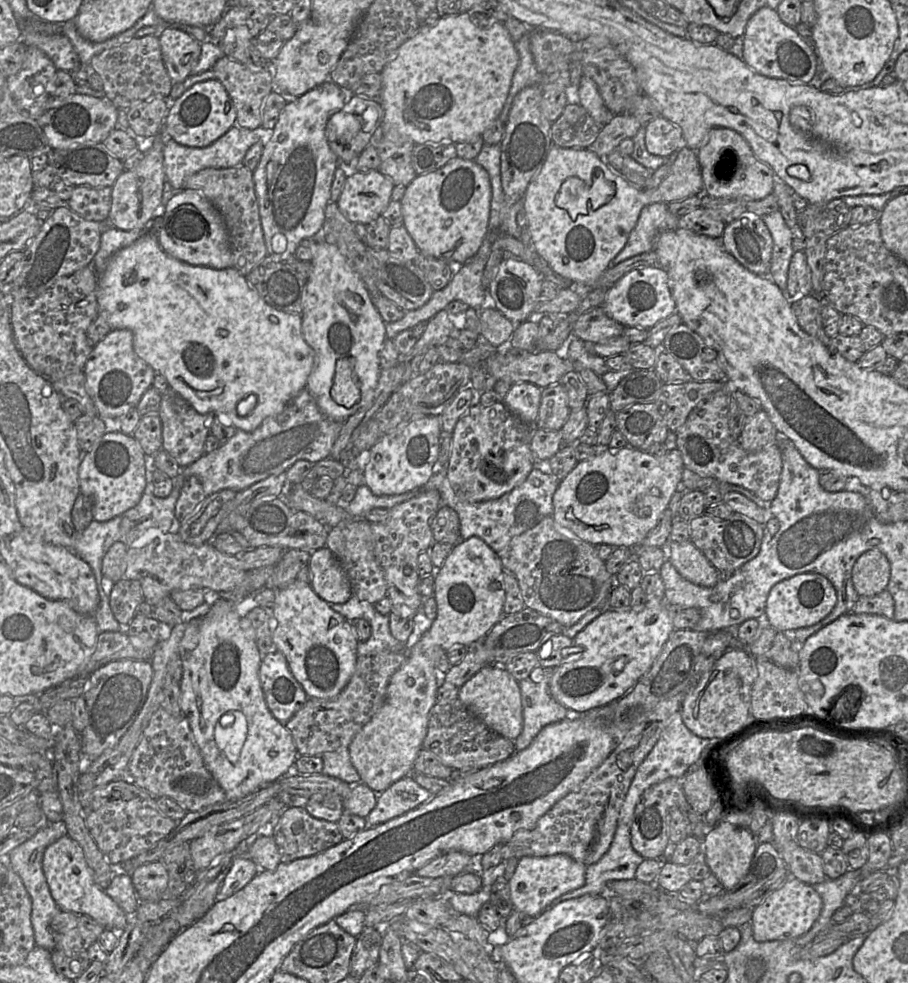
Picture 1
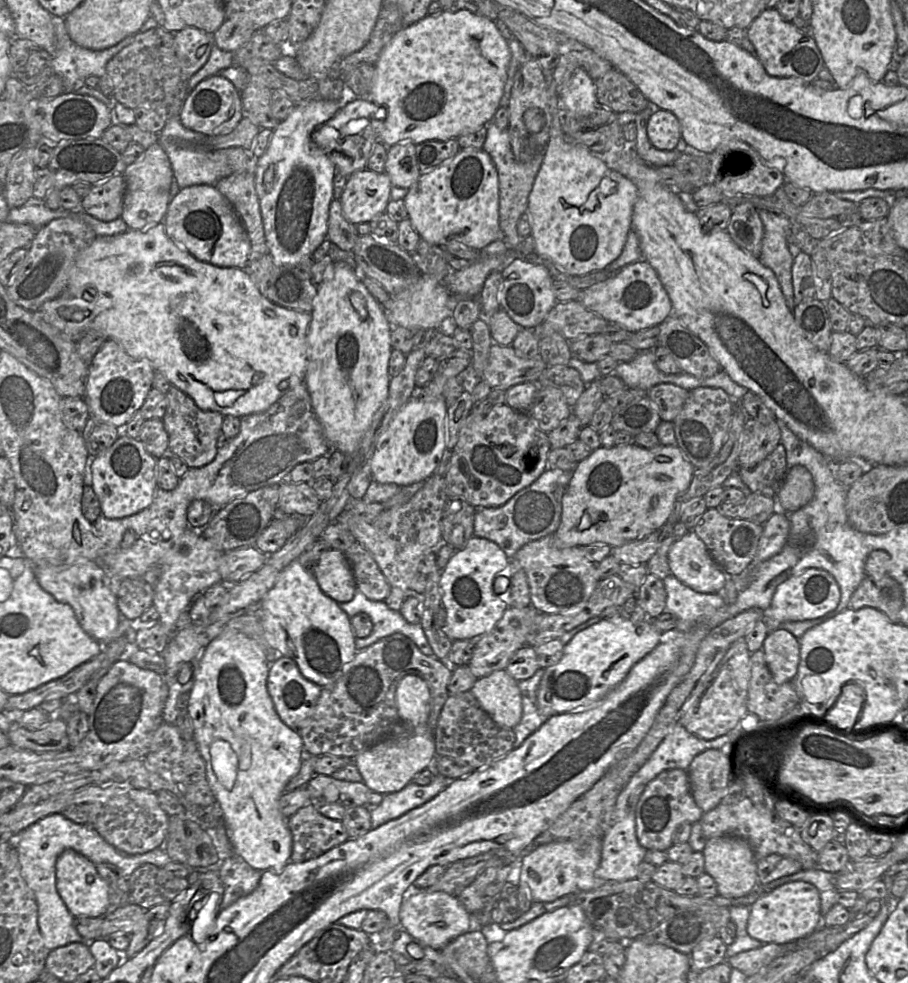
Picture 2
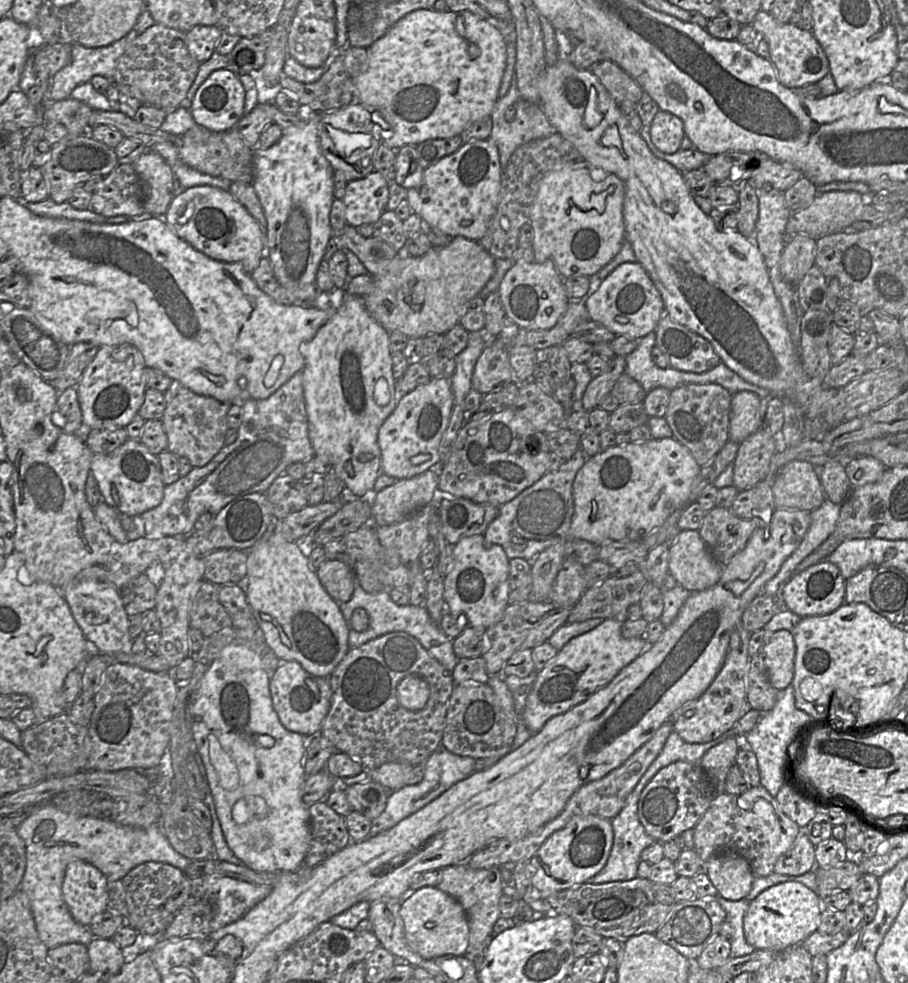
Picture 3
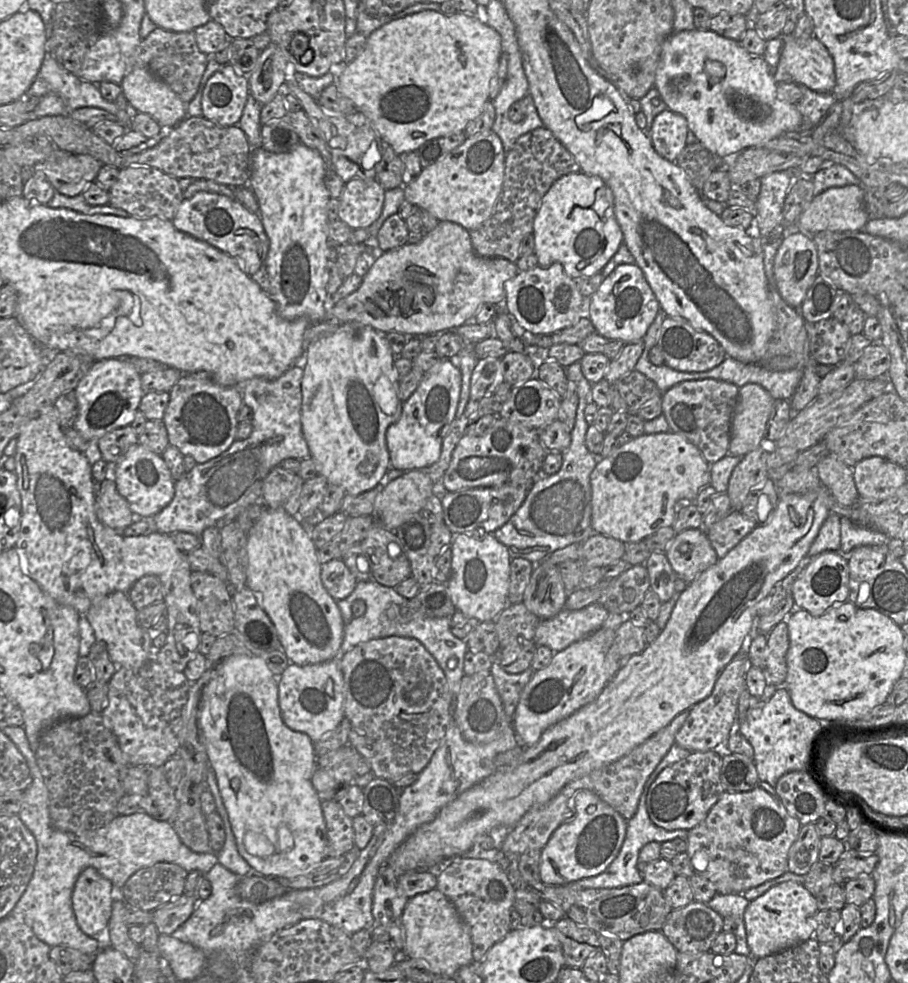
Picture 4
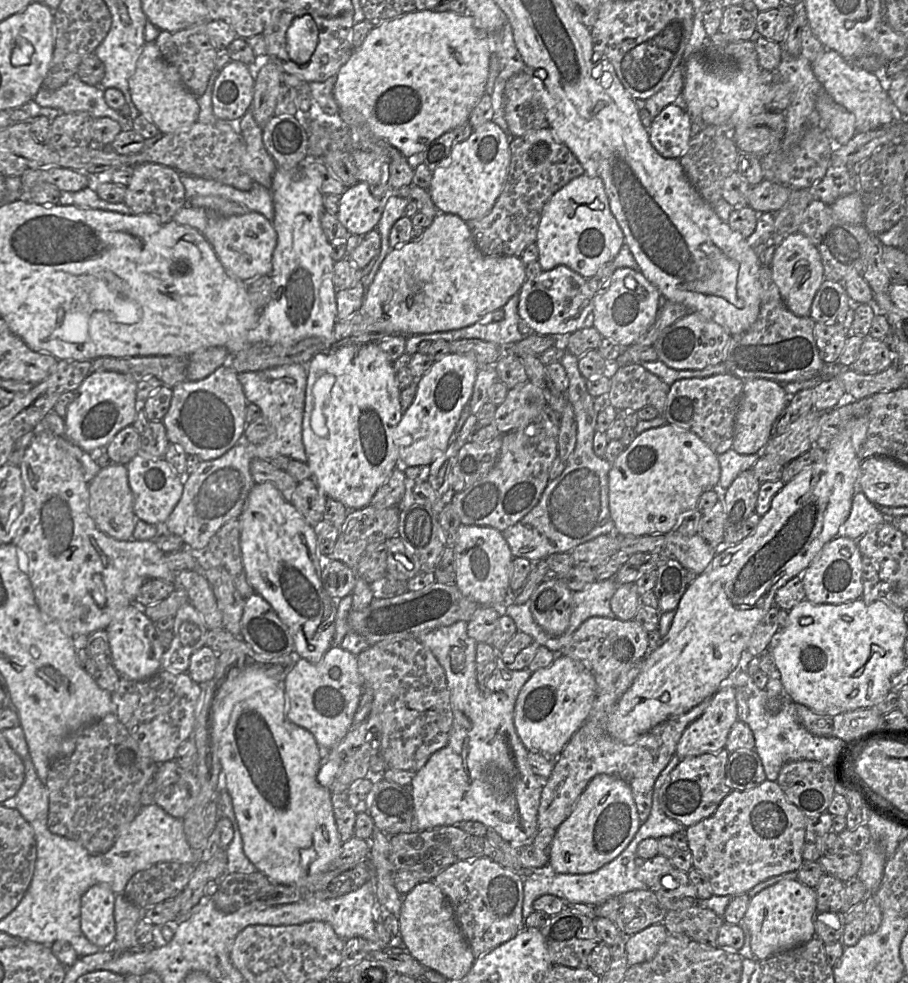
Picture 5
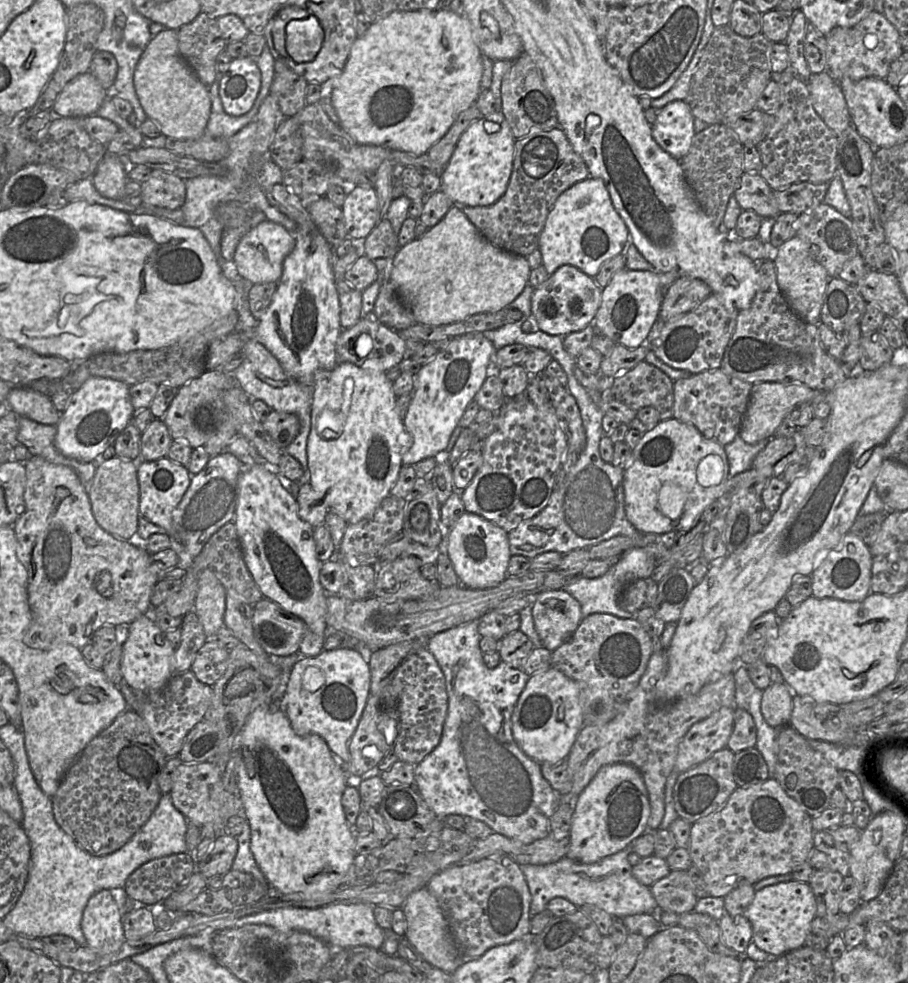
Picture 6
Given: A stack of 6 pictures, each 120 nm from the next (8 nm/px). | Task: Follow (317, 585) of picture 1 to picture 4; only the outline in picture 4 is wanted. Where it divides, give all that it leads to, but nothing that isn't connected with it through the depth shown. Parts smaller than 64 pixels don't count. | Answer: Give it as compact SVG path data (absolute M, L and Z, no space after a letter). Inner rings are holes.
M334 559L322 565L321 581L335 601L347 598L358 582L342 559Z

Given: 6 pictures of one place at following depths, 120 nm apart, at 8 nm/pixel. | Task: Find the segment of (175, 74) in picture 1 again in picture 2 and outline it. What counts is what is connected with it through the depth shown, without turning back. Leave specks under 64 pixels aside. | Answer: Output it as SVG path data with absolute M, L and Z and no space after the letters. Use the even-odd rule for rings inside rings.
M195 27L174 33L174 48L181 68L181 82L190 78L207 62L214 45L213 34Z

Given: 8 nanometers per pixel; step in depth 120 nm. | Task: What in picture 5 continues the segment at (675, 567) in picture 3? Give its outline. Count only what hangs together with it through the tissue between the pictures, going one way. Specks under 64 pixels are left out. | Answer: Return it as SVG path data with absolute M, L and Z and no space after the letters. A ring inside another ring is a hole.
M675 532L664 534L665 549L686 570L701 574L712 562L717 551L698 533L684 537Z

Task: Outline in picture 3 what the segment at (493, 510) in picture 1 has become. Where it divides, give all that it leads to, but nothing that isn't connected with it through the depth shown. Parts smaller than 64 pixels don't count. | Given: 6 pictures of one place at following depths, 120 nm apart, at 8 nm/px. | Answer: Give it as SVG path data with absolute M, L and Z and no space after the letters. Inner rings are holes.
M582 447L556 471L548 471L541 479L515 498L499 507L497 517L487 527L487 542L500 545L508 559L535 559L548 547L566 542L574 515L573 482L588 456Z

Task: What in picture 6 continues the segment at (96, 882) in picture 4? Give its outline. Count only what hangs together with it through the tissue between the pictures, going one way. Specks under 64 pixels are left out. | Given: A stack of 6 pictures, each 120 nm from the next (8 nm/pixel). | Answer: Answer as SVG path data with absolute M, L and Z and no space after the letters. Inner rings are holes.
M111 890L93 894L83 912L81 928L86 946L98 954L118 951L126 941L119 896Z

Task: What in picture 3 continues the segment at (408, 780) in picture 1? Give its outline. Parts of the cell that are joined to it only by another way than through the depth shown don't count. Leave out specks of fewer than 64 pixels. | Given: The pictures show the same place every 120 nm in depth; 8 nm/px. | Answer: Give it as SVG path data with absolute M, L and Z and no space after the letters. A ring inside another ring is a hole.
M440 744L425 762L424 777L420 783L406 785L390 793L385 810L377 818L372 820L368 837L374 837L383 831L391 829L401 820L415 813L440 796L455 783L468 778L475 771L474 768L474 758L453 754Z

